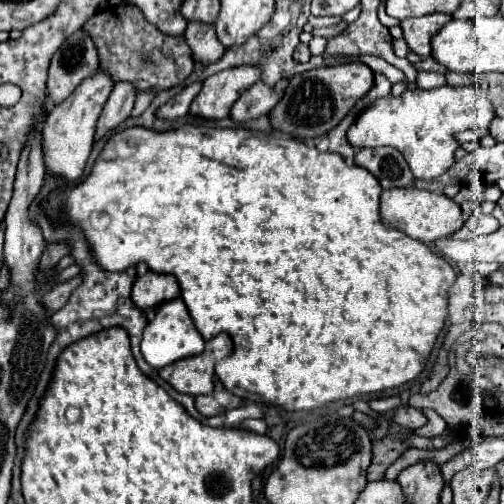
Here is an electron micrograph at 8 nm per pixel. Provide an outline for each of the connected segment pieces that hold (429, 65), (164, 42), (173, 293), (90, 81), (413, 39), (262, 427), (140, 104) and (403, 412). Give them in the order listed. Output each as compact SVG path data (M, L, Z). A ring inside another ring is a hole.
M432 56L422 58L419 63L413 64L418 71L436 71L440 73L446 73L447 70L444 66L436 62Z
M108 6L106 10L94 14L82 30L94 38L102 70L114 82L128 82L136 90L170 90L180 86L194 70L194 60L184 38L162 34L146 22L136 6Z
M148 270L142 278L138 276L134 286L132 286L132 300L140 310L144 308L154 308L162 302L174 300L180 296L180 286L174 276L170 274L160 274Z
M98 70L98 74L92 78L86 78L70 98L66 98L62 104L54 106L48 112L44 132L42 132L42 154L46 160L46 172L50 176L64 178L66 182L74 182L82 178L90 150L92 150L96 120L102 112L104 102L112 92L112 86L114 86L112 80L102 70Z
M428 14L420 18L406 18L400 22L404 30L404 40L408 42L408 48L416 52L418 56L430 56L430 40L432 36L450 22L452 16L448 14Z
M260 418L260 420L244 420L242 424L238 424L236 428L242 428L242 430L250 430L250 432L256 432L256 434L266 434L266 422Z
M140 92L138 98L136 98L136 104L134 104L134 110L132 110L130 116L132 116L132 118L138 118L138 116L150 106L152 98L154 98L154 92Z
M402 406L402 408L398 408L398 410L394 412L394 418L392 418L392 420L398 422L400 426L412 428L412 430L428 424L428 418L424 416L424 412L418 410L418 408L412 408L412 406Z

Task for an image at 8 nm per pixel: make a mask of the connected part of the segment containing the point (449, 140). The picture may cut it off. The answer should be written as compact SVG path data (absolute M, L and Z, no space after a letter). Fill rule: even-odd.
M440 86L434 90L406 90L402 96L384 96L376 98L362 114L360 118L348 128L348 142L354 148L374 148L374 146L392 146L402 152L406 158L414 178L432 180L444 174L454 164L454 150L460 146L454 140L456 132L462 130L488 130L490 122L494 118L494 108L490 106L490 100L482 94L476 86Z

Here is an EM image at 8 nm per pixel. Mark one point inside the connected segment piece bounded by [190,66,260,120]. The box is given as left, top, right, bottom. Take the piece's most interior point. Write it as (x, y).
(219, 92)

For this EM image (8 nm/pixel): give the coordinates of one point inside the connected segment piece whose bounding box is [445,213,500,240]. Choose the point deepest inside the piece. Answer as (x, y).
(480, 224)

